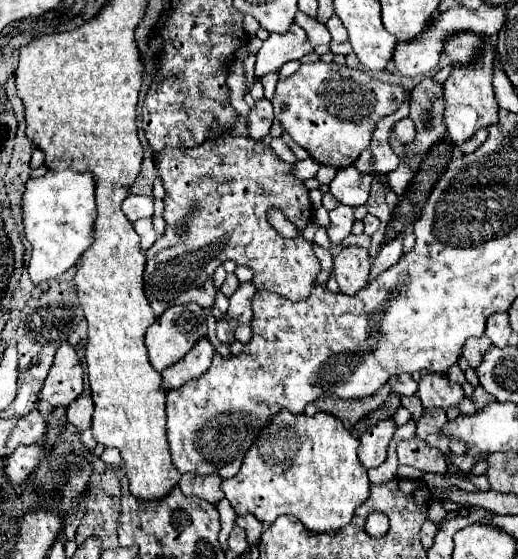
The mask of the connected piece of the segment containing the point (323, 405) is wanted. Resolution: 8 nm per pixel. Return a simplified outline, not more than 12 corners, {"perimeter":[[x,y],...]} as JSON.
{"perimeter":[[385,384],[369,400],[337,400],[333,396],[315,400],[305,414],[329,412],[353,426],[377,410],[391,386]]}

